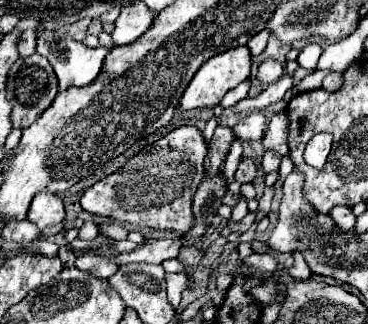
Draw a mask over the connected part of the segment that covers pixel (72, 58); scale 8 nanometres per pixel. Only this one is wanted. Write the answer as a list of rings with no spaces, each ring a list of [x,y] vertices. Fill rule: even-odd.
[[[45,29],[37,37],[37,53],[49,59],[59,79],[59,91],[65,91],[91,83],[101,71],[107,49],[103,45],[91,49],[85,43],[71,39],[61,29]]]

